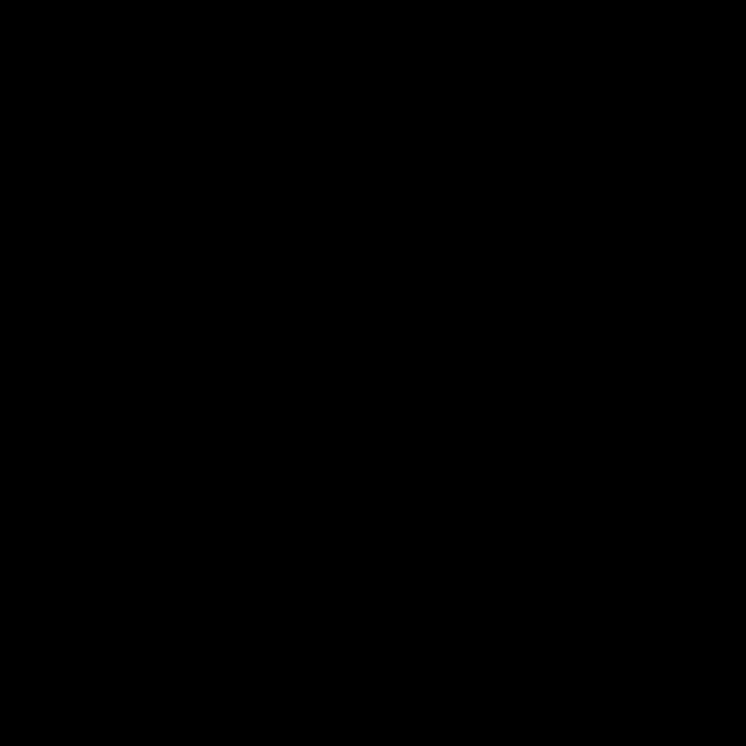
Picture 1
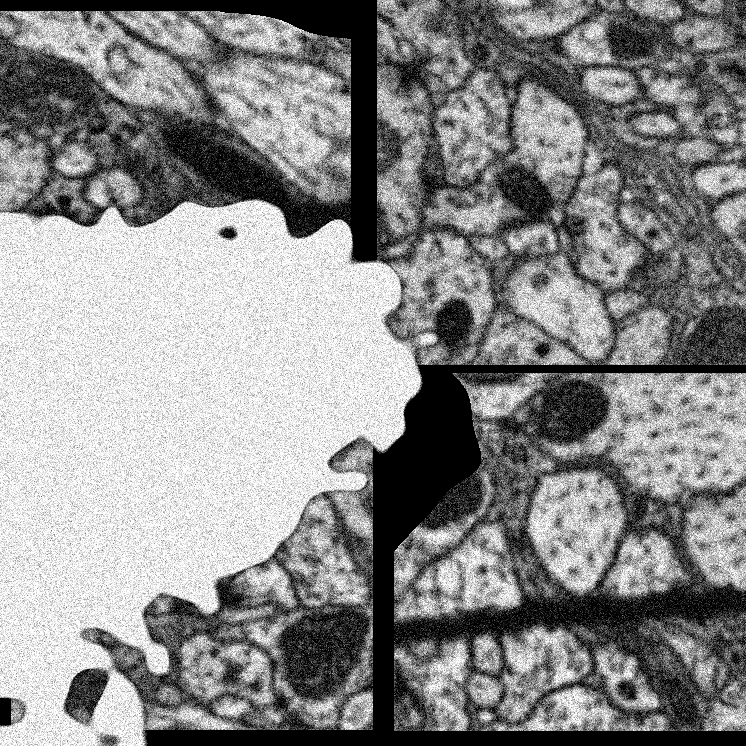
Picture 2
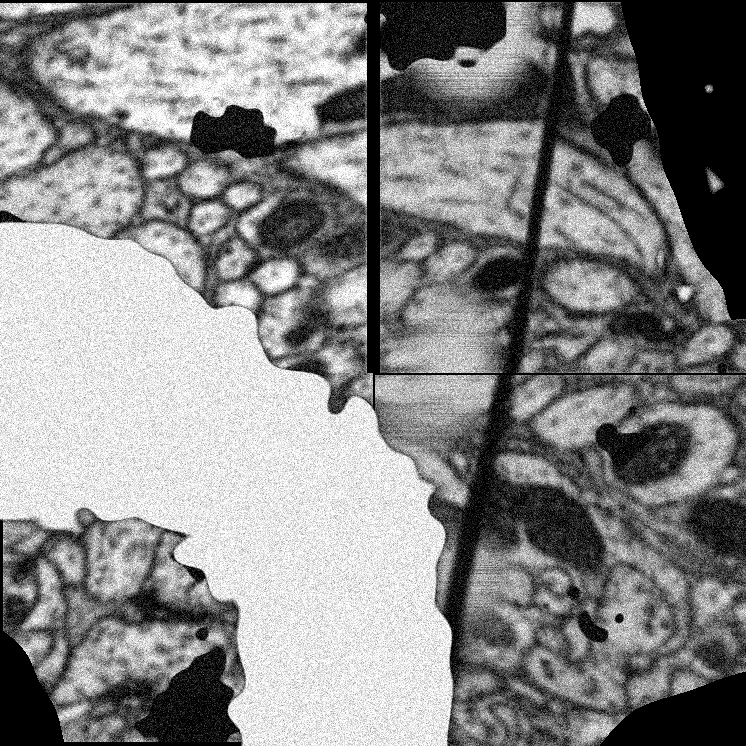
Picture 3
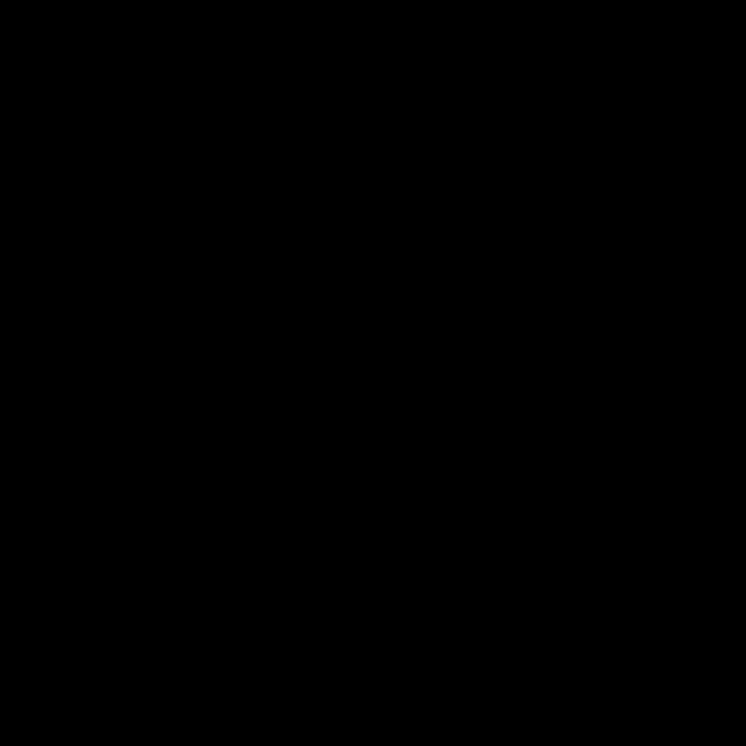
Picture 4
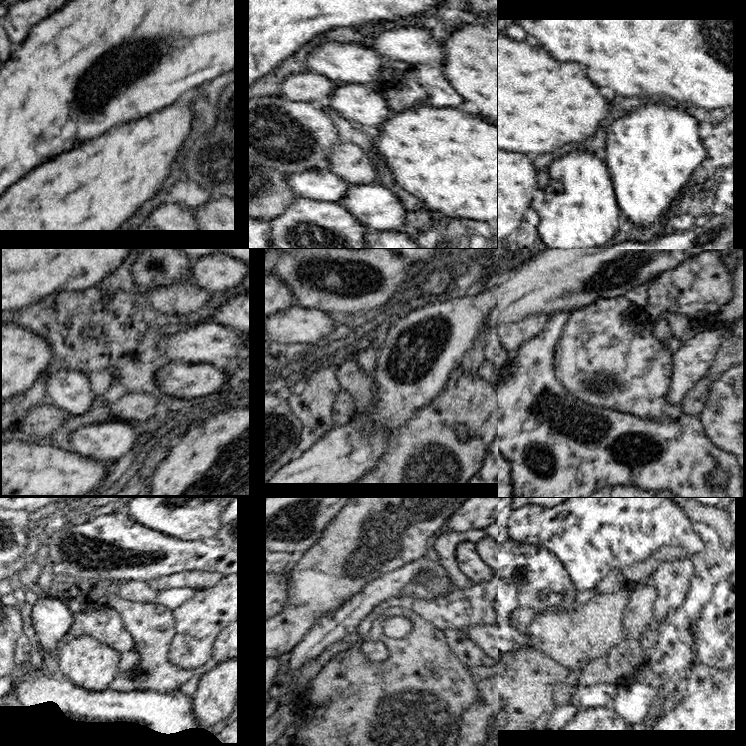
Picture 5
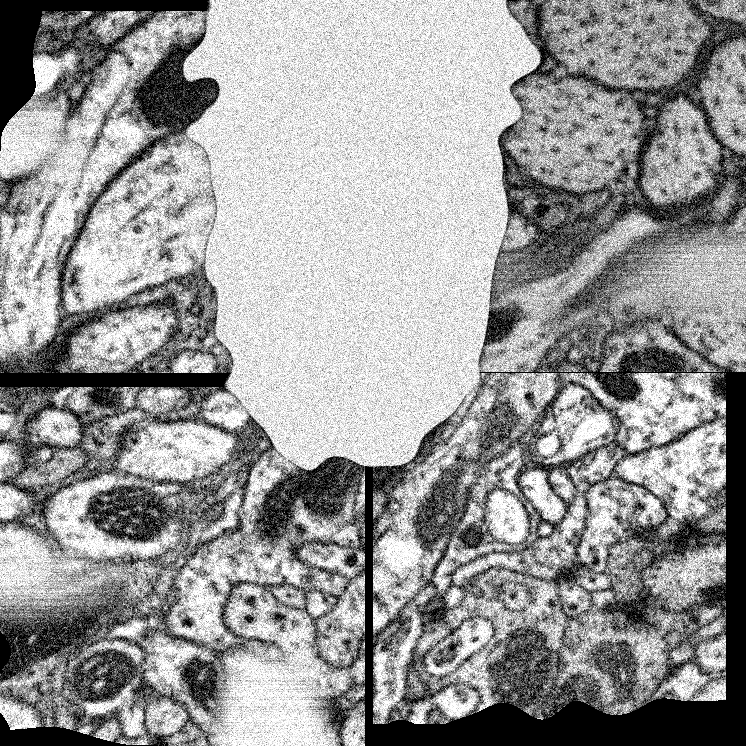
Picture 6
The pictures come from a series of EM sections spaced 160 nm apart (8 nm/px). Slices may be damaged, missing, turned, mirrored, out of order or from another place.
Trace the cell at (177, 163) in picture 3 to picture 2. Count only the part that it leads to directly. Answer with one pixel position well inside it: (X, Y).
(77, 160)

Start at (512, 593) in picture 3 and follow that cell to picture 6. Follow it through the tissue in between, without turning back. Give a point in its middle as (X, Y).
(328, 557)

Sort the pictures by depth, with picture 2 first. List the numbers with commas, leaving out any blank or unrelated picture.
2, 5, 6, 3

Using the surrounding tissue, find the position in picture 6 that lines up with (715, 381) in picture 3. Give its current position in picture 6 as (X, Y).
(74, 471)

